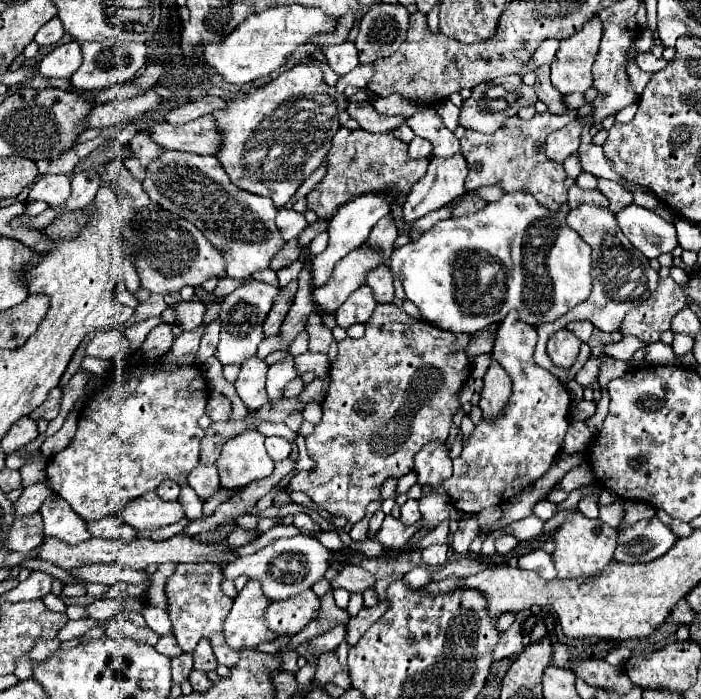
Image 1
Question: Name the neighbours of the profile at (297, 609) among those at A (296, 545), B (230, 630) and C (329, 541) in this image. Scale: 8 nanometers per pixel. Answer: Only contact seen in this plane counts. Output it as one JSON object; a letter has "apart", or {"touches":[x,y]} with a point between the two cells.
{"A":{"touches":[292,596]},"B":{"touches":[265,622]},"C":"apart"}

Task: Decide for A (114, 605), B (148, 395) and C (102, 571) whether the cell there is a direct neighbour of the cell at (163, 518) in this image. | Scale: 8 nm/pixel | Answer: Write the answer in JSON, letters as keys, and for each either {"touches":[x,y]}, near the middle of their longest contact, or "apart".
{"A":"apart","B":{"touches":[136,498]},"C":"apart"}

